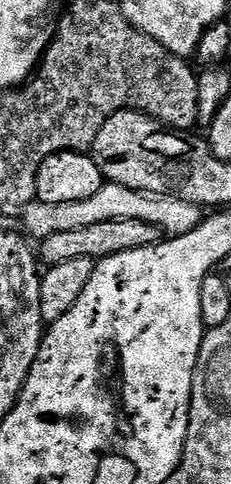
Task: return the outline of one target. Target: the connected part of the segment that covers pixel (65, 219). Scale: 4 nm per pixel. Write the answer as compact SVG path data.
M108 182L94 196L86 200L74 200L70 204L46 204L39 200L32 202L22 212L22 226L25 226L37 240L54 236L54 232L74 232L74 228L86 228L89 224L102 224L102 220L146 220L148 226L159 228L165 235L186 234L202 221L201 207L186 200L169 198L166 194L143 194Z

